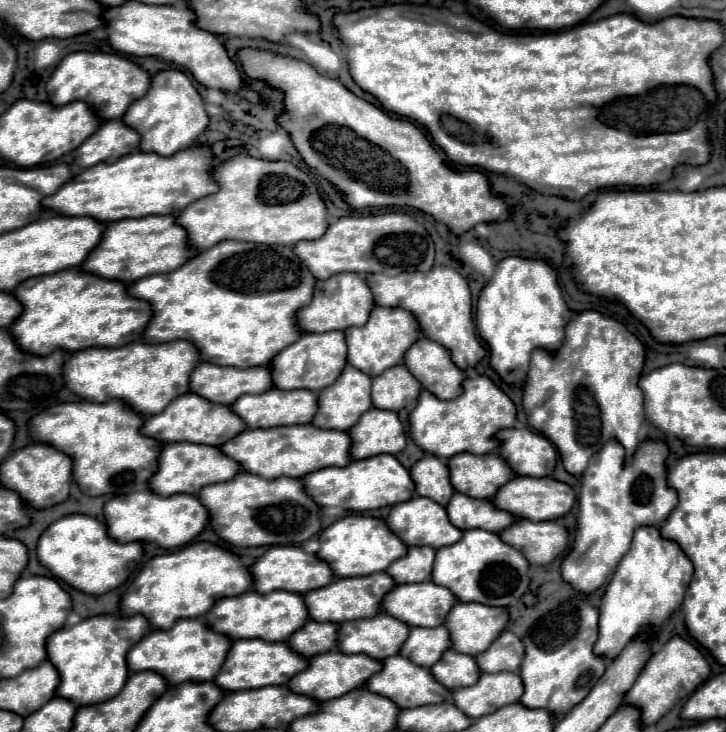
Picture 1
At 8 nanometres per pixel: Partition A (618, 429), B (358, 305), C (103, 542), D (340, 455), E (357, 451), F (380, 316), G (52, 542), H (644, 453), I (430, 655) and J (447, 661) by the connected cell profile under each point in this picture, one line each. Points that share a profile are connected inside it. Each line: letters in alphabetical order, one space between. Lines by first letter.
A
B
C G
D
E
F
H
I
J

